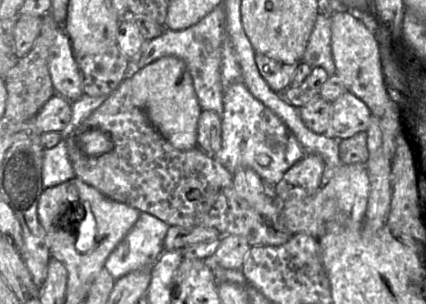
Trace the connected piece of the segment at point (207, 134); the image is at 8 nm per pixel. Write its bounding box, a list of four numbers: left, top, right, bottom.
[67,79,292,246]

